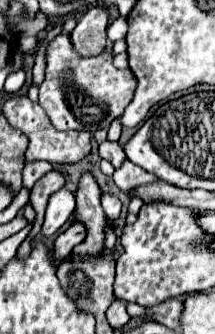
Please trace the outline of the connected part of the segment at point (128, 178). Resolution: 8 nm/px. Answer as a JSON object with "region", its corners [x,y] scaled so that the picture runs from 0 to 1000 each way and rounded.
{"region":[[[586,479],[577,497],[530,515],[530,545],[540,557],[670,557],[688,545],[726,545],[726,527]]]}

